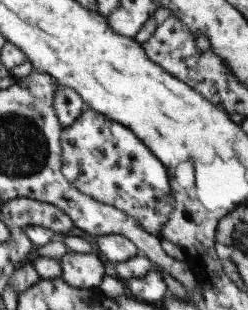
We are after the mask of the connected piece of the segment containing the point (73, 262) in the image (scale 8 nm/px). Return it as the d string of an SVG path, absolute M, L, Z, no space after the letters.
M66 252L58 259L60 279L77 289L97 288L104 277L103 263L92 252Z

